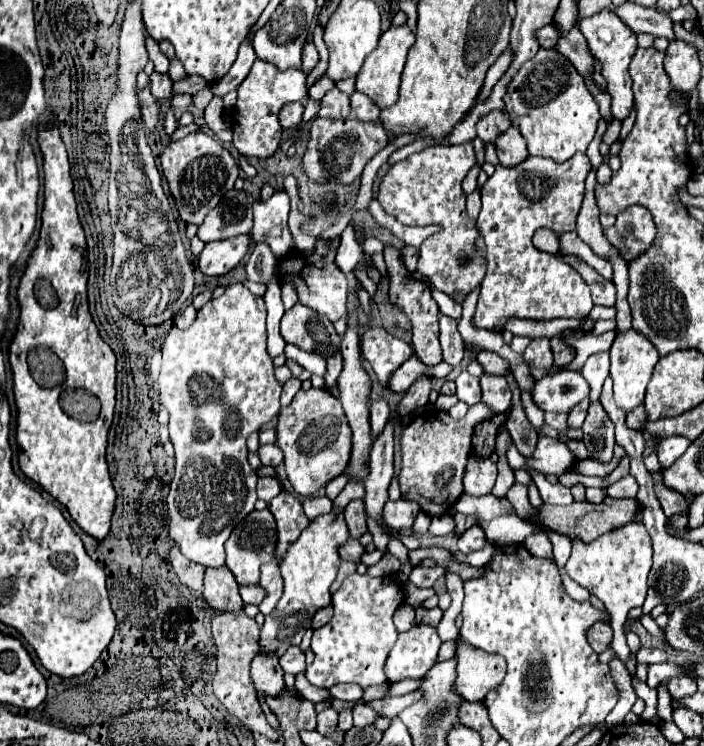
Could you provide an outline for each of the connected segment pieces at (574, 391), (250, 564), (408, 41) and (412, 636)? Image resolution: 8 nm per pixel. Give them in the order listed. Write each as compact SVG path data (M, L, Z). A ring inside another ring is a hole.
M561 371L545 375L535 383L533 401L543 411L569 413L589 397L589 383L579 371Z
M267 509L263 511L251 511L237 527L233 529L231 537L225 543L227 551L227 567L233 571L239 585L259 585L261 565L275 559L275 547L277 547L277 523L273 519L273 513Z
M407 25L389 27L381 35L377 51L373 51L373 55L369 55L369 59L365 59L365 67L361 67L361 71L357 73L357 91L365 93L379 109L385 109L397 101L401 71L405 67L407 53L413 47L413 43L415 43L415 35L409 31Z
M423 623L399 633L399 639L385 663L387 681L395 683L403 679L421 679L437 663L441 643L443 641L437 629Z

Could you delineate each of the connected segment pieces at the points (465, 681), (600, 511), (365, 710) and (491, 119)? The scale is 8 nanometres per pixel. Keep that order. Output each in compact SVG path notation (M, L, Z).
M465 641L457 649L457 681L455 689L465 701L481 701L493 687L505 679L505 659L485 653Z
M605 497L601 503L589 503L589 501L583 501L583 503L573 503L569 507L555 507L555 505L543 505L539 507L539 517L537 521L553 531L559 531L567 537L579 537L581 541L585 543L591 543L593 539L601 537L603 533L611 531L611 529L617 529L629 521L635 519L639 511L639 501L637 499L613 499L613 497Z
M357 705L357 707L353 709L353 723L355 723L357 727L371 725L371 723L375 721L375 717L377 717L377 713L375 713L371 707L367 707L367 705Z
M491 111L477 121L477 137L485 143L493 143L495 137L501 135L509 125L511 125L509 115L501 111Z

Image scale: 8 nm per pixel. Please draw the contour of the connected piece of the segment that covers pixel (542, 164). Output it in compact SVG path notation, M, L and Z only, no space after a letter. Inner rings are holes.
M585 153L581 155L573 155L573 159L565 161L565 163L555 163L553 159L545 159L545 157L527 157L523 163L519 163L517 167L501 167L497 165L495 167L495 173L487 179L487 183L481 187L481 201L483 201L483 209L477 217L477 229L481 231L483 239L485 239L485 245L487 245L487 275L481 283L481 293L479 293L479 303L477 303L477 311L475 311L475 317L473 317L473 325L479 327L479 329L491 329L491 331L501 331L503 323L509 319L509 317L527 317L527 319L555 319L555 317L587 317L591 307L593 307L593 301L591 301L591 291L589 291L589 285L581 279L581 275L577 275L577 271L573 271L573 267L569 267L567 263L563 263L561 259L557 259L555 255L549 255L549 253L543 253L539 251L533 243L531 243L531 237L535 233L535 229L539 227L552 228L558 234L572 231L575 229L575 217L581 209L581 201L583 201L583 191L585 191L585 177L591 169L591 163L589 163L589 157Z

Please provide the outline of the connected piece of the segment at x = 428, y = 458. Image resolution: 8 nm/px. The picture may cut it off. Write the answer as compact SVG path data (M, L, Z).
M483 401L471 405L469 413L459 421L439 409L429 409L423 415L417 415L401 433L401 497L417 501L419 507L431 517L449 511L463 491L463 473L471 451L473 431L479 423L491 417L495 417L495 413Z

